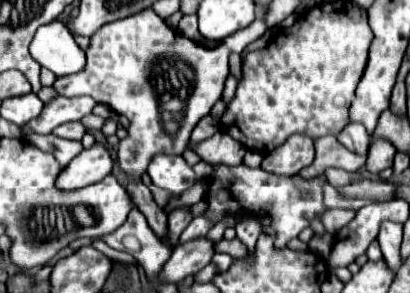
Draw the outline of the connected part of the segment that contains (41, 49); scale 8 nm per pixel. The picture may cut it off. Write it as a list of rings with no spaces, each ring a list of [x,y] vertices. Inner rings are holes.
[[[60,19],[38,27],[30,43],[30,55],[58,77],[78,73],[86,65],[84,51],[76,45],[68,27]]]

